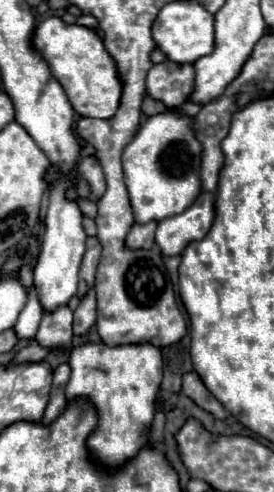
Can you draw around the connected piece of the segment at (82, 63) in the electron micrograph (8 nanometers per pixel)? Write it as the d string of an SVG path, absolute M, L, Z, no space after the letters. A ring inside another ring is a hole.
M48 17L34 27L32 35L34 49L40 51L48 63L52 75L64 85L68 99L78 115L110 119L120 103L120 79L112 57L102 45L102 39L94 29L82 25L68 25L60 17Z

